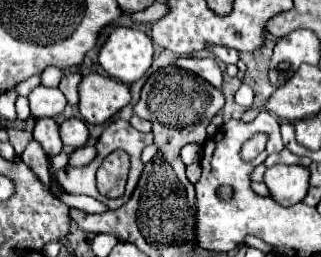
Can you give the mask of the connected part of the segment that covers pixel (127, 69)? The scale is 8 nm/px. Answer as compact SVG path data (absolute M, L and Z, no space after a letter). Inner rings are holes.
M116 27L104 41L98 63L114 79L130 85L150 67L154 55L152 39L134 27Z

